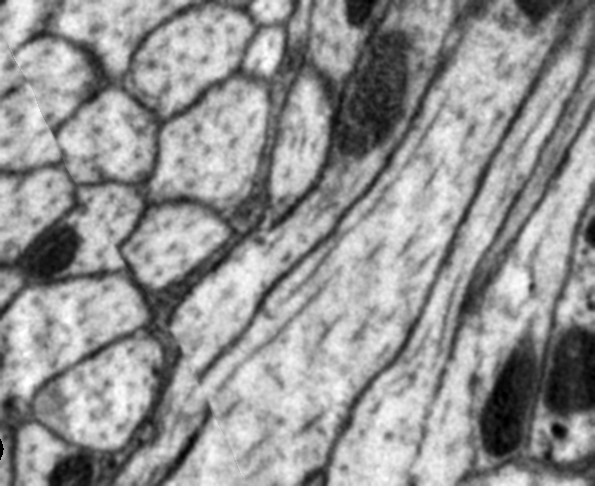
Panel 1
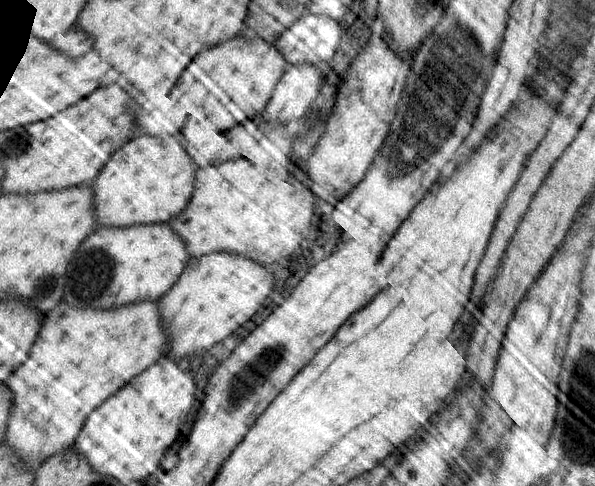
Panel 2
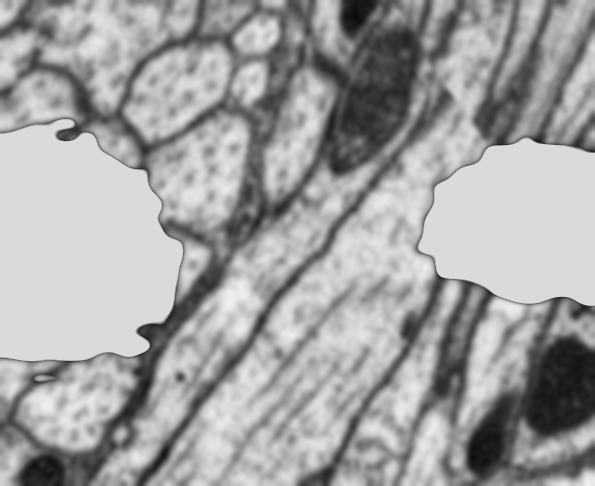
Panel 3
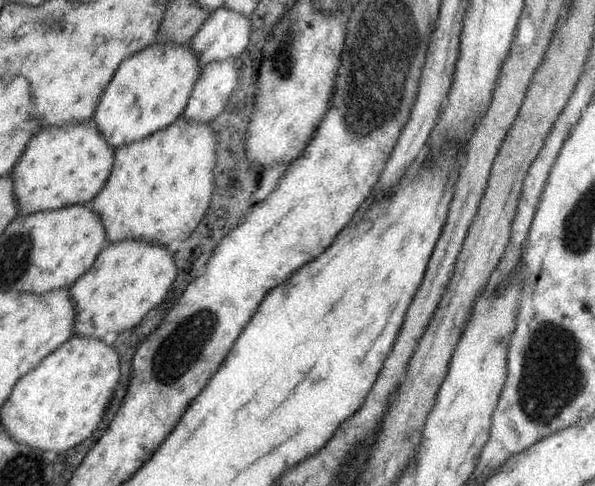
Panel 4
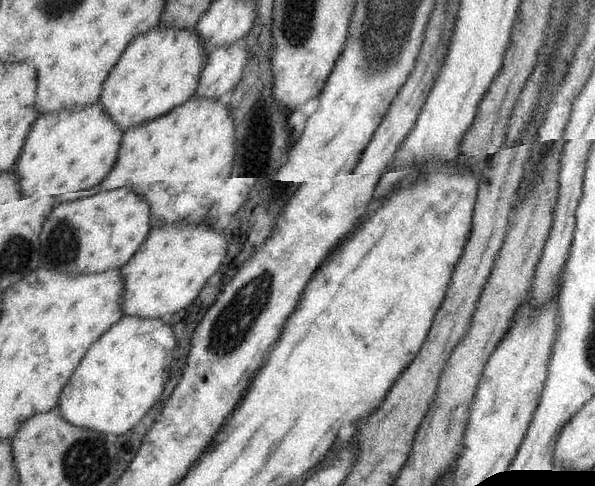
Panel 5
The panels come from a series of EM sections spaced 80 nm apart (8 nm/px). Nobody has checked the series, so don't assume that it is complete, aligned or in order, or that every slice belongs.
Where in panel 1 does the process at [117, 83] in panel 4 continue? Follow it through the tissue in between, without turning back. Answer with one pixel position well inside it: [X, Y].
[202, 45]

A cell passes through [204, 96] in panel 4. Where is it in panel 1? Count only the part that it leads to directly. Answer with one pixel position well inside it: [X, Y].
[265, 52]

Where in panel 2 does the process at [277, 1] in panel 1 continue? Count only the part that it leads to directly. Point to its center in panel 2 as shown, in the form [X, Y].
[314, 39]

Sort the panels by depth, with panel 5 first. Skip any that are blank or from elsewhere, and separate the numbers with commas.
5, 4, 2, 3, 1

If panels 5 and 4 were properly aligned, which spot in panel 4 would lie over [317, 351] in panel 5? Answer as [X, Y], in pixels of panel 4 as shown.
[261, 386]

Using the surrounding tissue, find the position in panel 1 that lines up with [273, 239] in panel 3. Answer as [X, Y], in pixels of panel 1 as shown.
[282, 227]

